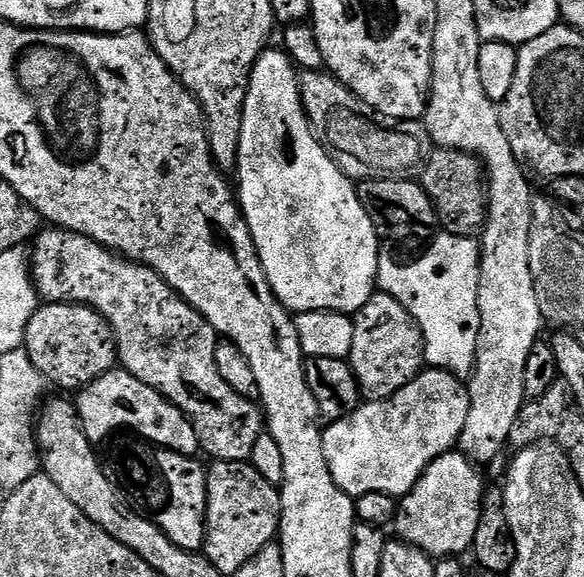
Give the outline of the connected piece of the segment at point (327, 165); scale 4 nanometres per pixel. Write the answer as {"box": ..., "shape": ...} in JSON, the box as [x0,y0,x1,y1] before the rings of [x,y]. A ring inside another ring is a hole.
{"box":[237,50,381,314],"shape":[[[264,50],[251,67],[241,122],[237,203],[251,231],[271,293],[288,312],[358,314],[377,292],[381,238],[373,222],[369,222],[365,206],[361,206],[356,185],[351,185],[352,177],[344,173],[332,153],[319,143],[307,121],[299,93],[301,76],[297,65],[286,52],[271,51]]]}

